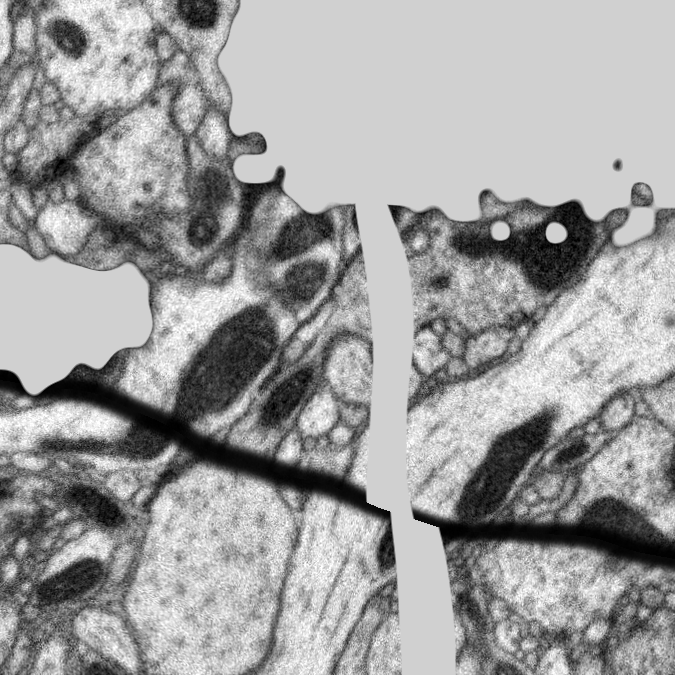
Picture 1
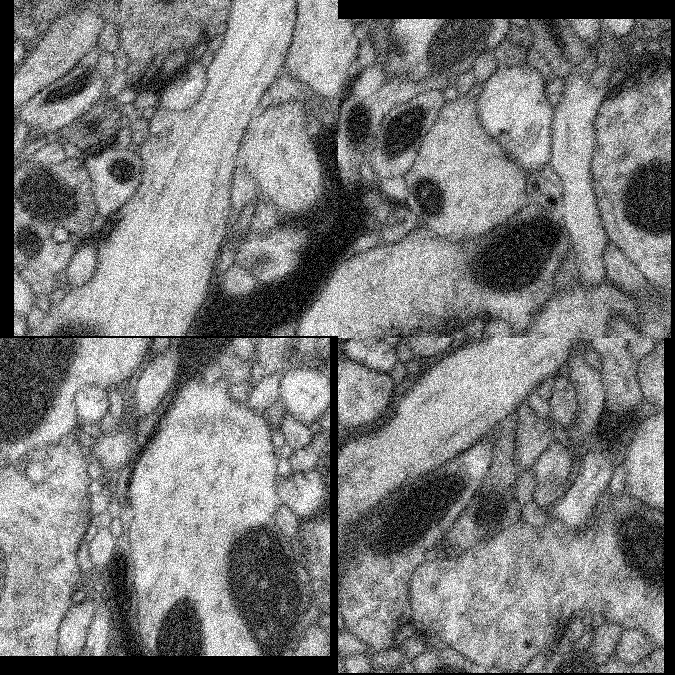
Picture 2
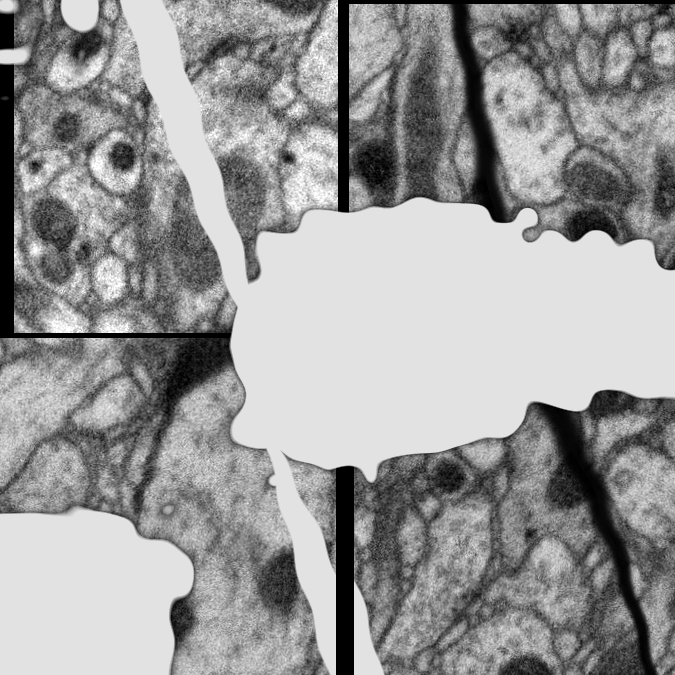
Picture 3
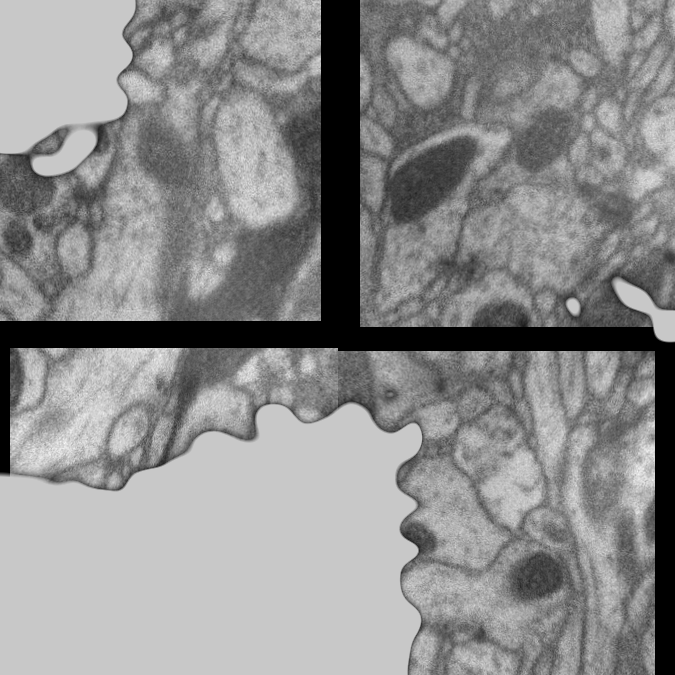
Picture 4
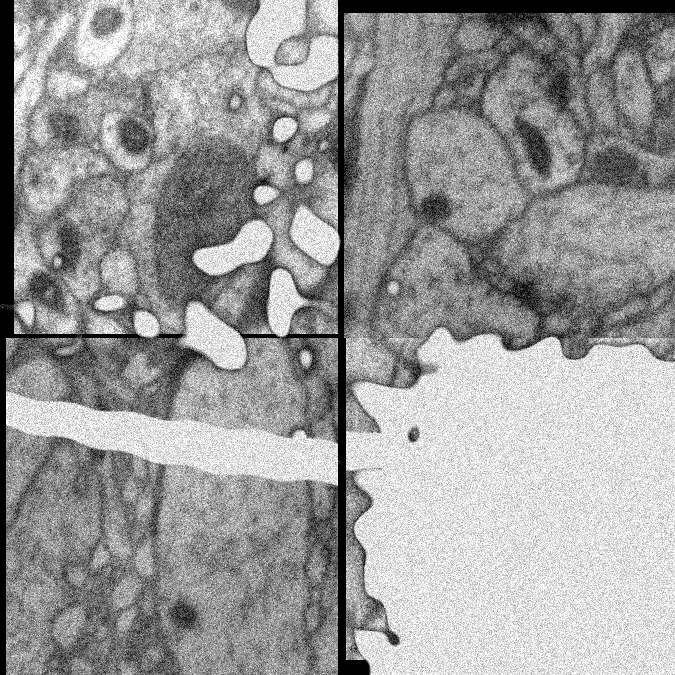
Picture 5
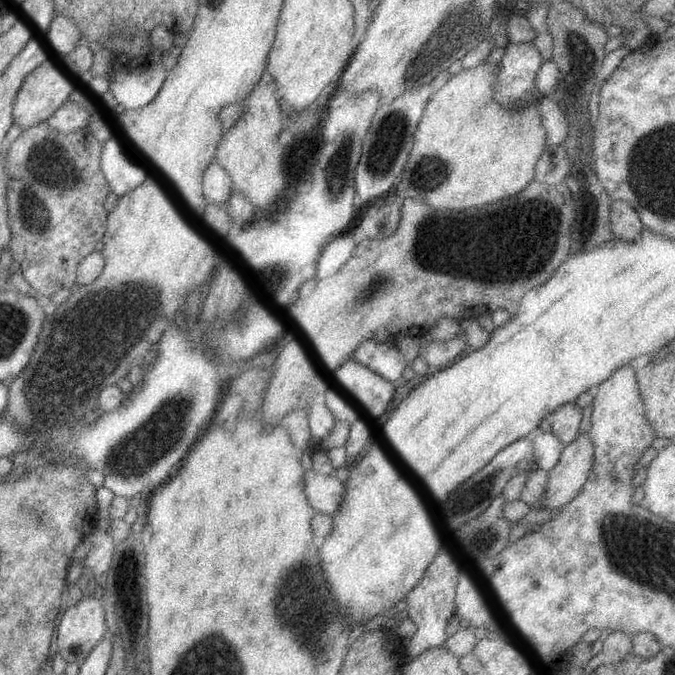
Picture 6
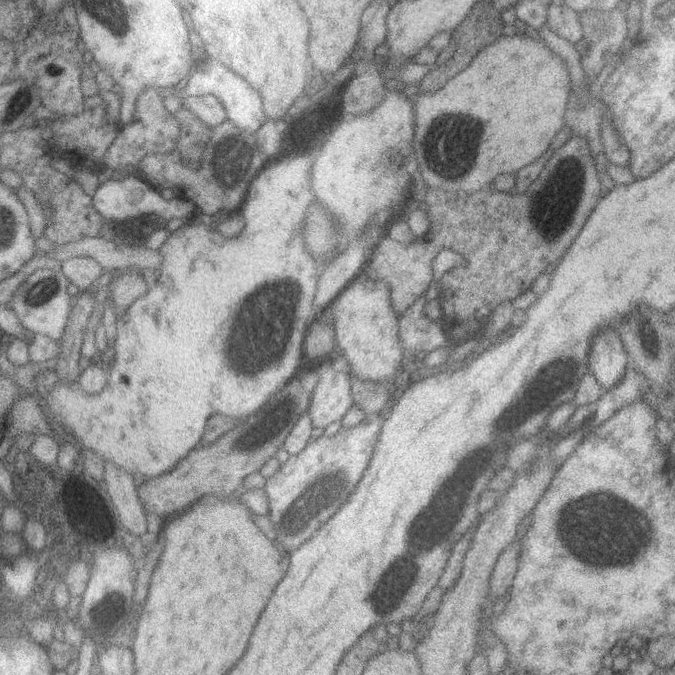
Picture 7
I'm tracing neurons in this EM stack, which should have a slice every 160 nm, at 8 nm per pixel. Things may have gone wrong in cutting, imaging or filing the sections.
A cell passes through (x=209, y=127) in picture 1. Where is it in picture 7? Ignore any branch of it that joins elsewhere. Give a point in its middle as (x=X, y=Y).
(x=244, y=107)

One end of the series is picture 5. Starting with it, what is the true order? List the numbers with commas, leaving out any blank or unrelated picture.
5, 3, 4, 2, 6, 1, 7

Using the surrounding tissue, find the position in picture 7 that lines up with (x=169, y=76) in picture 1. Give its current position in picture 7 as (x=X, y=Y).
(x=204, y=78)

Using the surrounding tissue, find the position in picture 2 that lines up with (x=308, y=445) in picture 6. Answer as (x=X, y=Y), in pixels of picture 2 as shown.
(x=269, y=433)

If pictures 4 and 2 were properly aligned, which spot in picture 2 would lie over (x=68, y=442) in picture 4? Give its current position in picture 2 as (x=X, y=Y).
(x=35, y=408)

